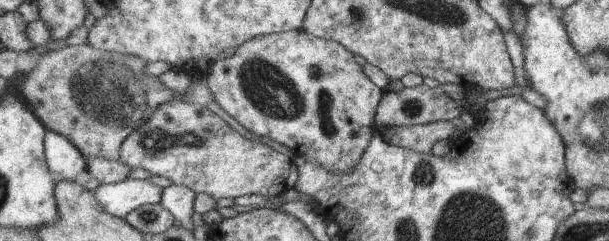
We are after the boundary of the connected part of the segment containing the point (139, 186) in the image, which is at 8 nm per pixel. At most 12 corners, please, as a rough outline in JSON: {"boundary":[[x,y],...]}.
{"boundary":[[130,178],[94,192],[112,215],[160,202],[162,187]]}

